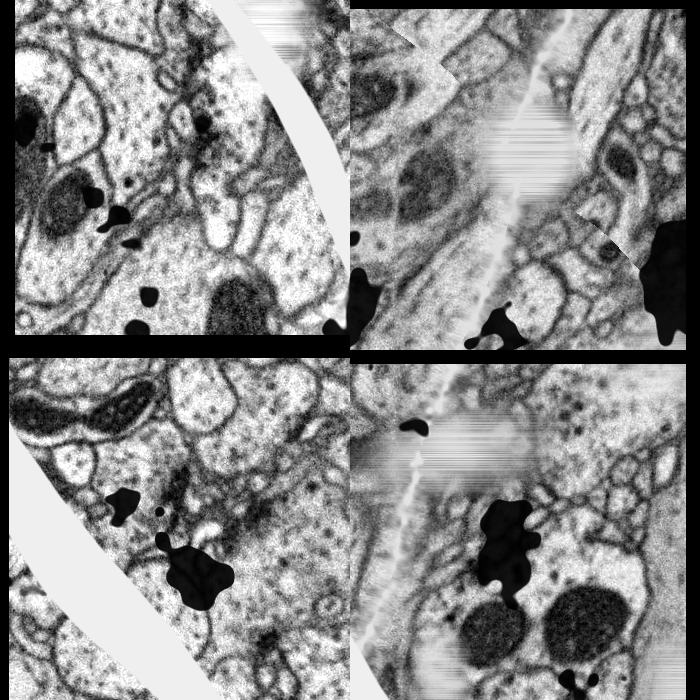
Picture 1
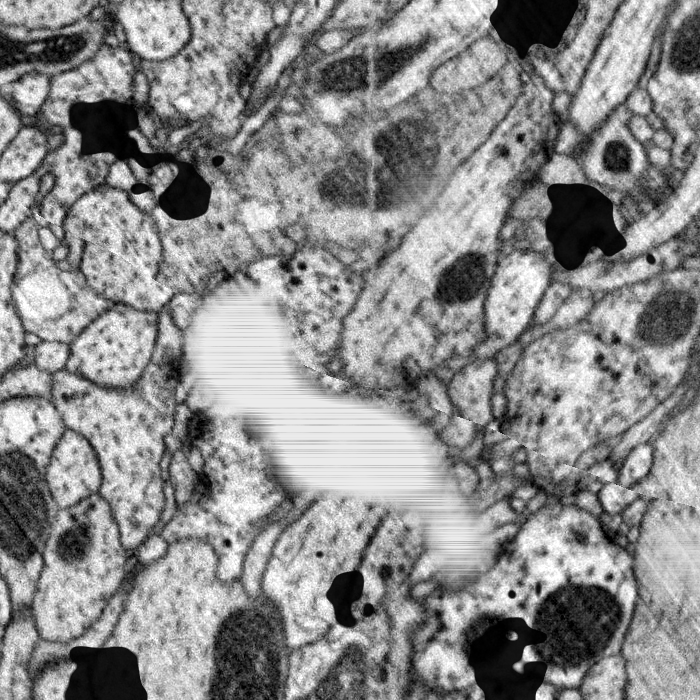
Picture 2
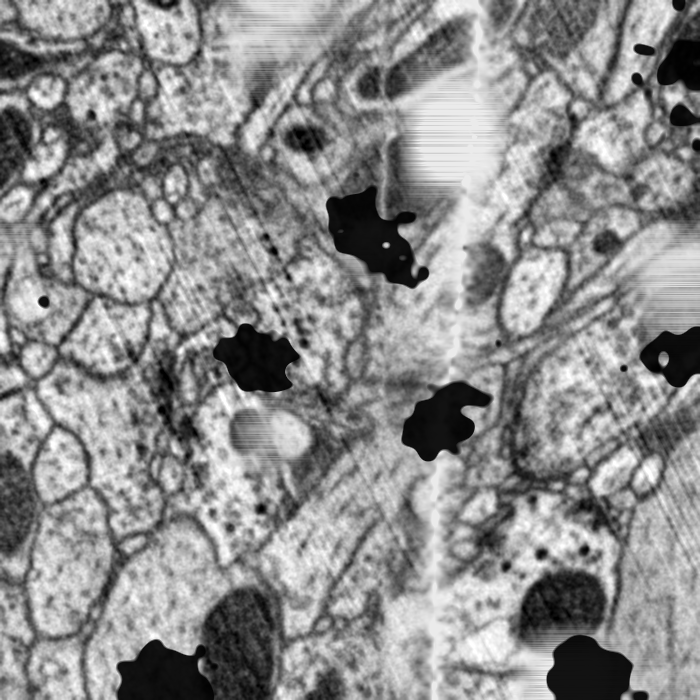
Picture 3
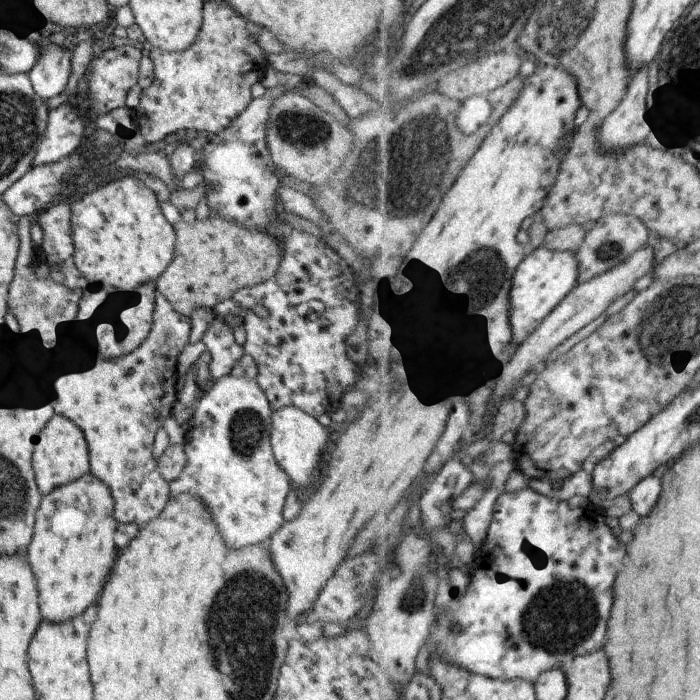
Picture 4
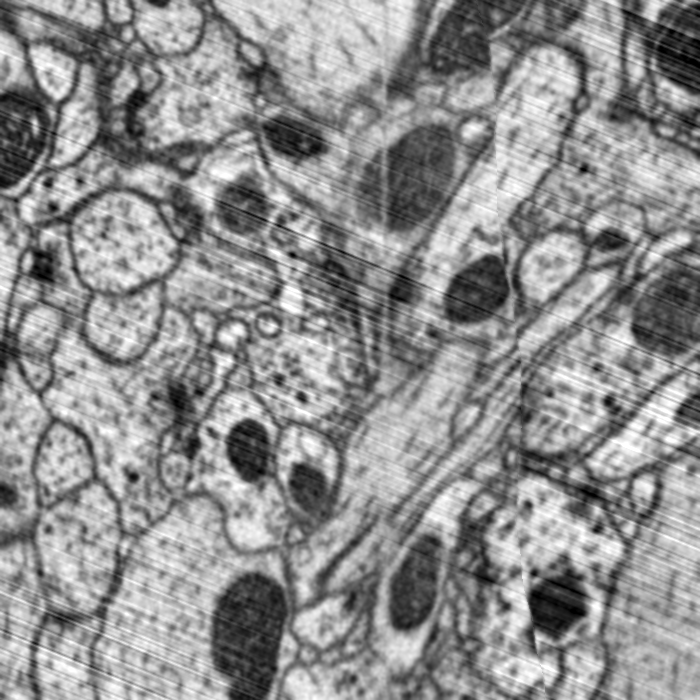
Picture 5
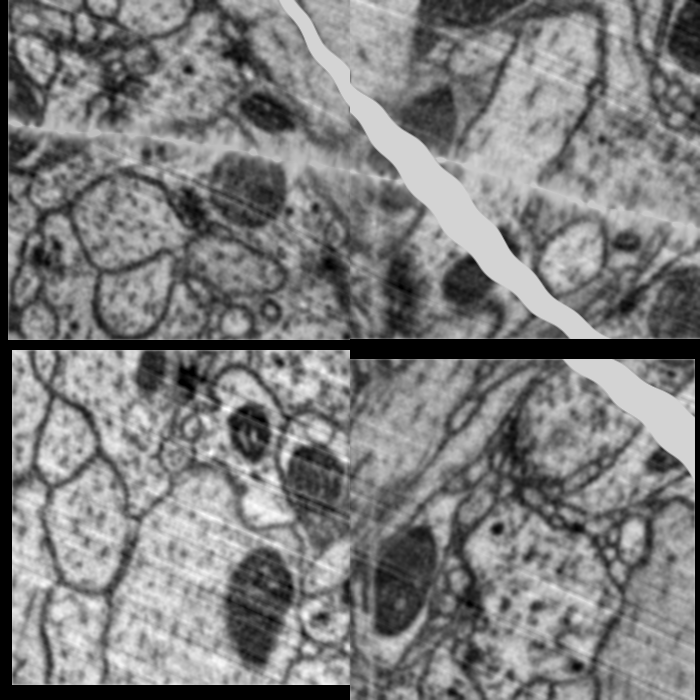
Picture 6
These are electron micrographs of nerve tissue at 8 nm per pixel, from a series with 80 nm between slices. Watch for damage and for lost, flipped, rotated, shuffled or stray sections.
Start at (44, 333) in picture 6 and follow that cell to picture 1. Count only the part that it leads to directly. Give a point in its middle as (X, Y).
(26, 692)

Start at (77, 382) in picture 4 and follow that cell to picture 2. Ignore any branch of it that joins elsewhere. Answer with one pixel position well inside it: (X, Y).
(126, 427)

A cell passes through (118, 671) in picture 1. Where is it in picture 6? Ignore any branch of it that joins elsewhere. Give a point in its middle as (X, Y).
(123, 220)

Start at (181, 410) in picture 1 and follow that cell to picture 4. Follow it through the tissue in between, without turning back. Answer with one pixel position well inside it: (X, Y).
(169, 13)

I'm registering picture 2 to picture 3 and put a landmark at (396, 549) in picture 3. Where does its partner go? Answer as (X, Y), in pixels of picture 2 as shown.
(407, 549)

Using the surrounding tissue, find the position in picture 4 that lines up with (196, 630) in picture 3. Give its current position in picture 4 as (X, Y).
(196, 624)

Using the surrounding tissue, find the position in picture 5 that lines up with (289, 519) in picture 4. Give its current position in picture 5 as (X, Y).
(291, 532)

